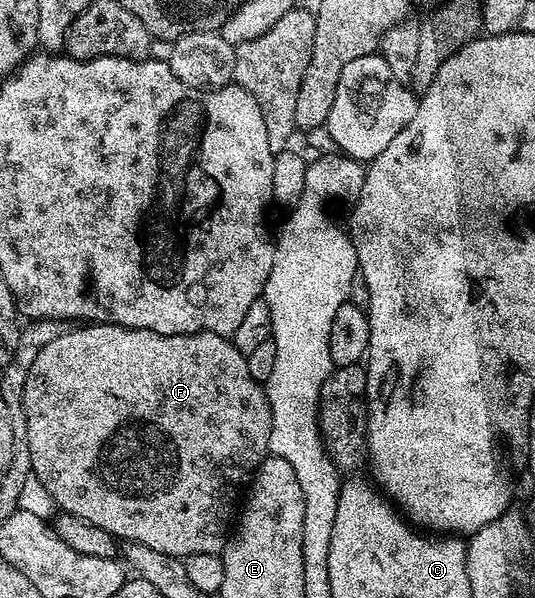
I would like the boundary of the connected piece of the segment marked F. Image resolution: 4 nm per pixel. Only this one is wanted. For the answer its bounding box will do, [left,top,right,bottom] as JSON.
[24,324,272,560]

